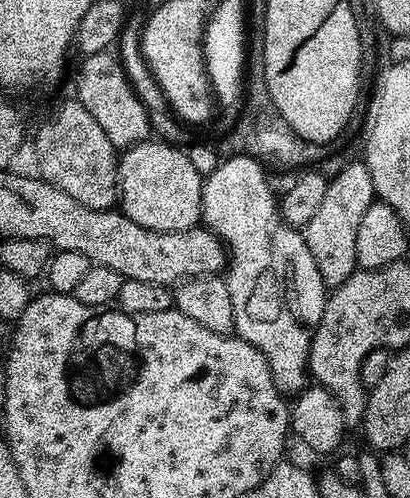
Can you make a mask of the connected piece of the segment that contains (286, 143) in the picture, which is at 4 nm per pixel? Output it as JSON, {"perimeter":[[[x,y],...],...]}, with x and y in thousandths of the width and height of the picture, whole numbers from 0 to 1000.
{"perimeter":[[[617,102],[600,108],[598,193],[590,197],[583,233],[544,277],[546,283],[529,291],[537,317],[612,315],[661,343],[729,343],[741,335],[776,333],[768,329],[795,311],[800,299],[795,289],[729,275],[724,263],[695,247],[641,163],[639,112]]]}

